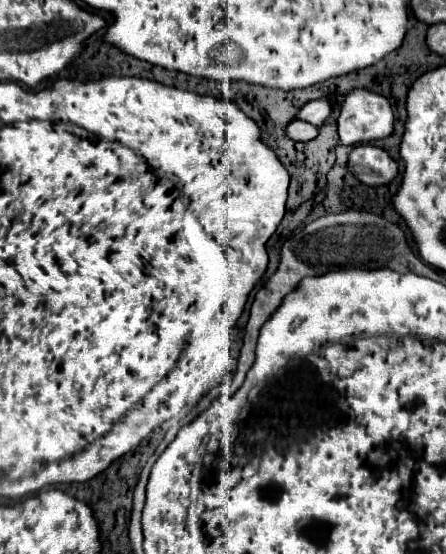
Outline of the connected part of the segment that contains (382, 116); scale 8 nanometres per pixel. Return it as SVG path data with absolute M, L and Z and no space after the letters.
M354 89L346 95L338 117L340 145L354 147L384 139L394 131L394 113L384 95Z

